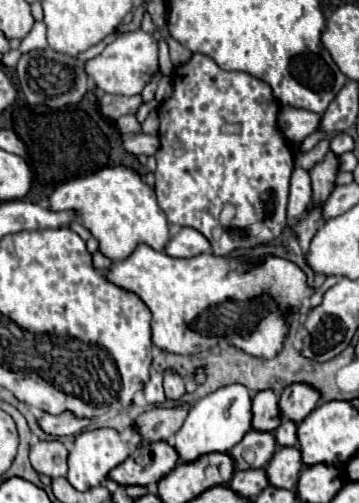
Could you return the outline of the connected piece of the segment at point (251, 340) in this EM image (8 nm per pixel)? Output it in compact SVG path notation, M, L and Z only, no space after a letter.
M138 245L128 259L114 263L106 277L112 283L140 295L140 299L150 307L154 317L154 345L180 355L192 355L198 351L218 347L220 343L228 343L242 349L248 355L272 359L282 351L284 339L288 337L290 323L284 315L300 311L304 299L312 295L312 289L306 283L306 273L290 259L276 255L266 255L264 261L256 265L250 263L246 257L216 257L212 253L200 253L190 259L174 259L164 251L154 251L148 245Z

